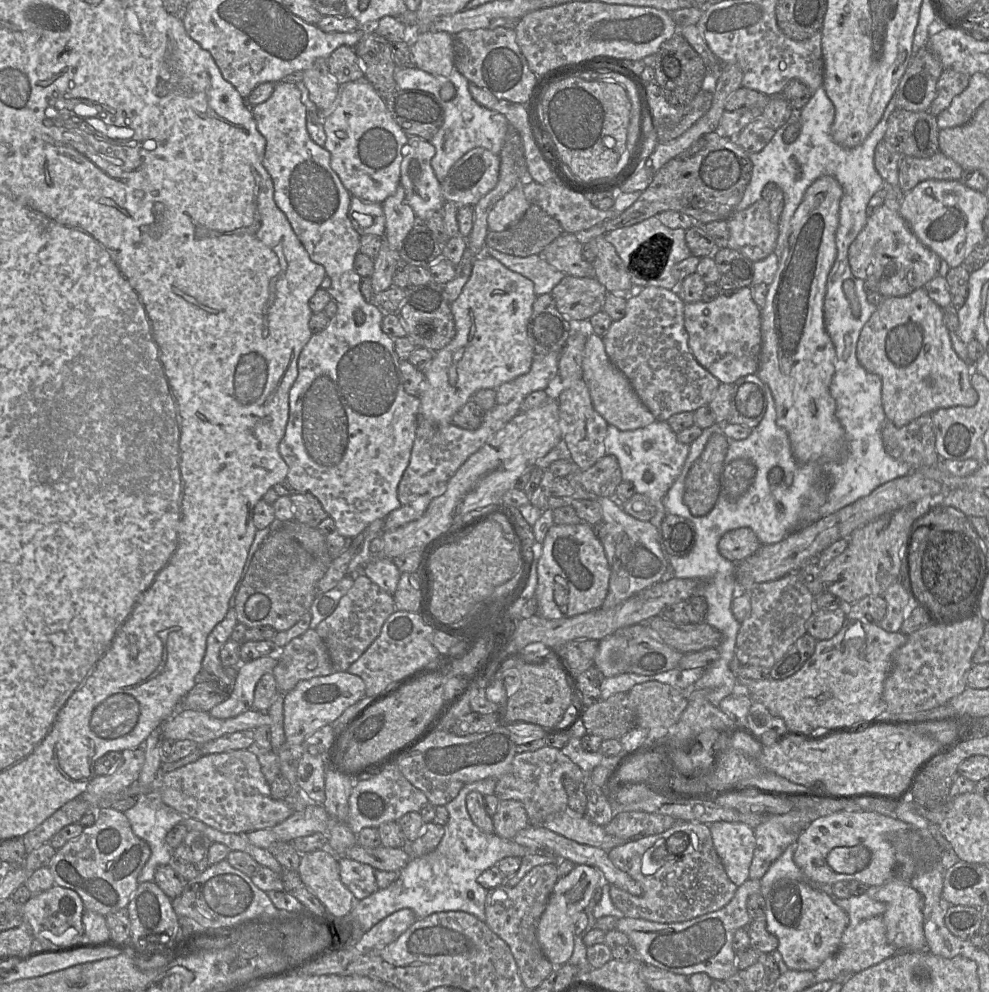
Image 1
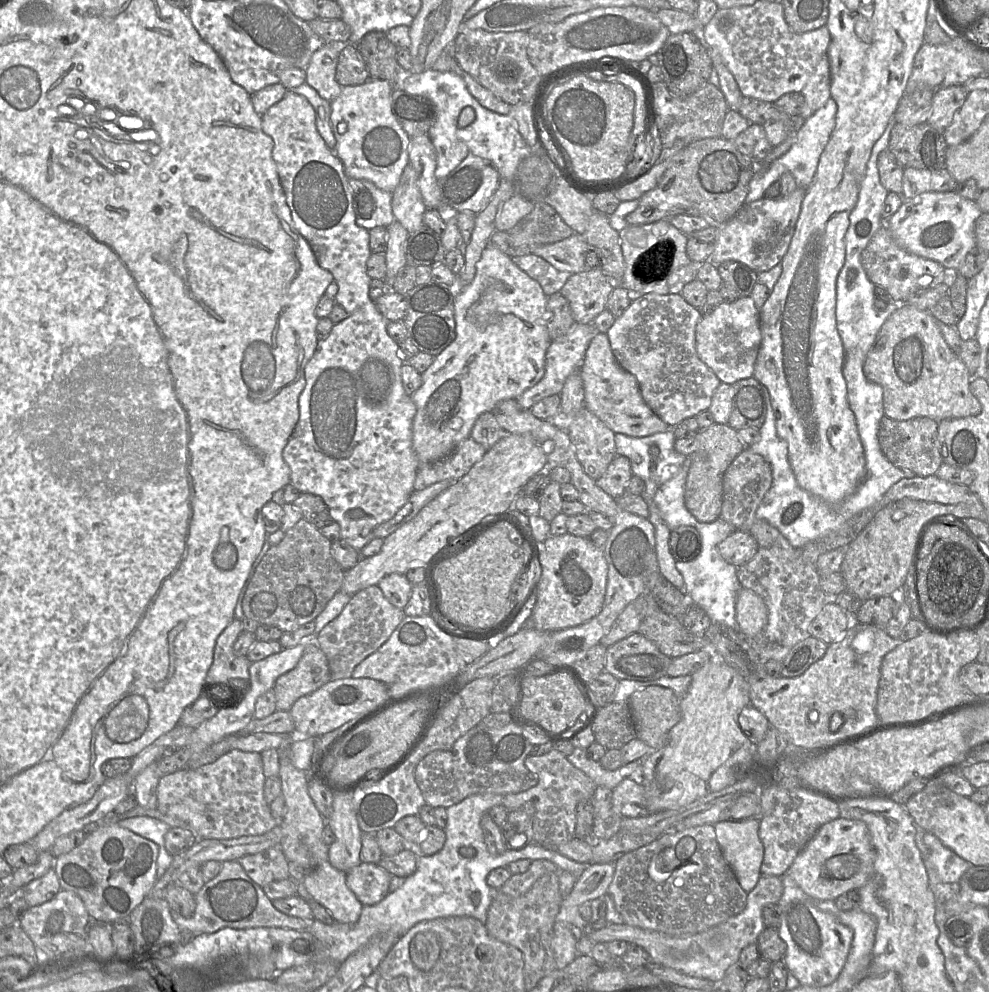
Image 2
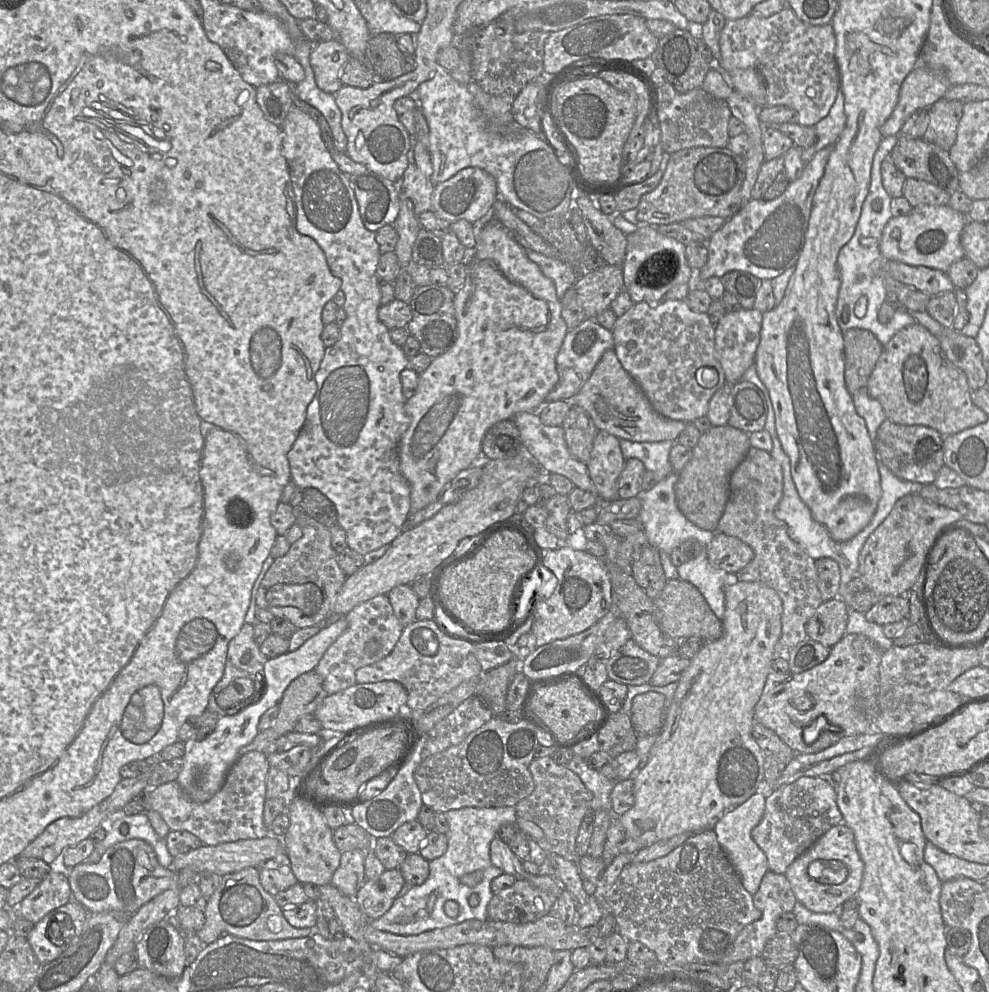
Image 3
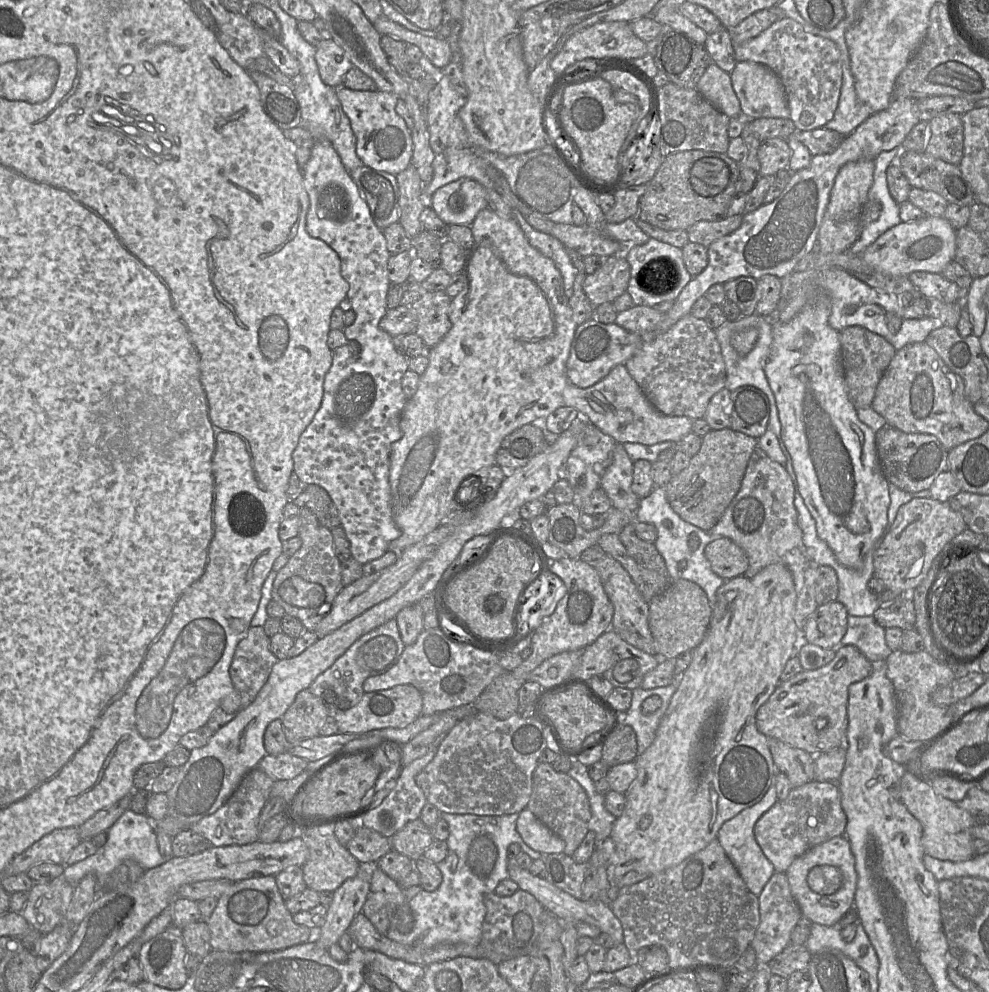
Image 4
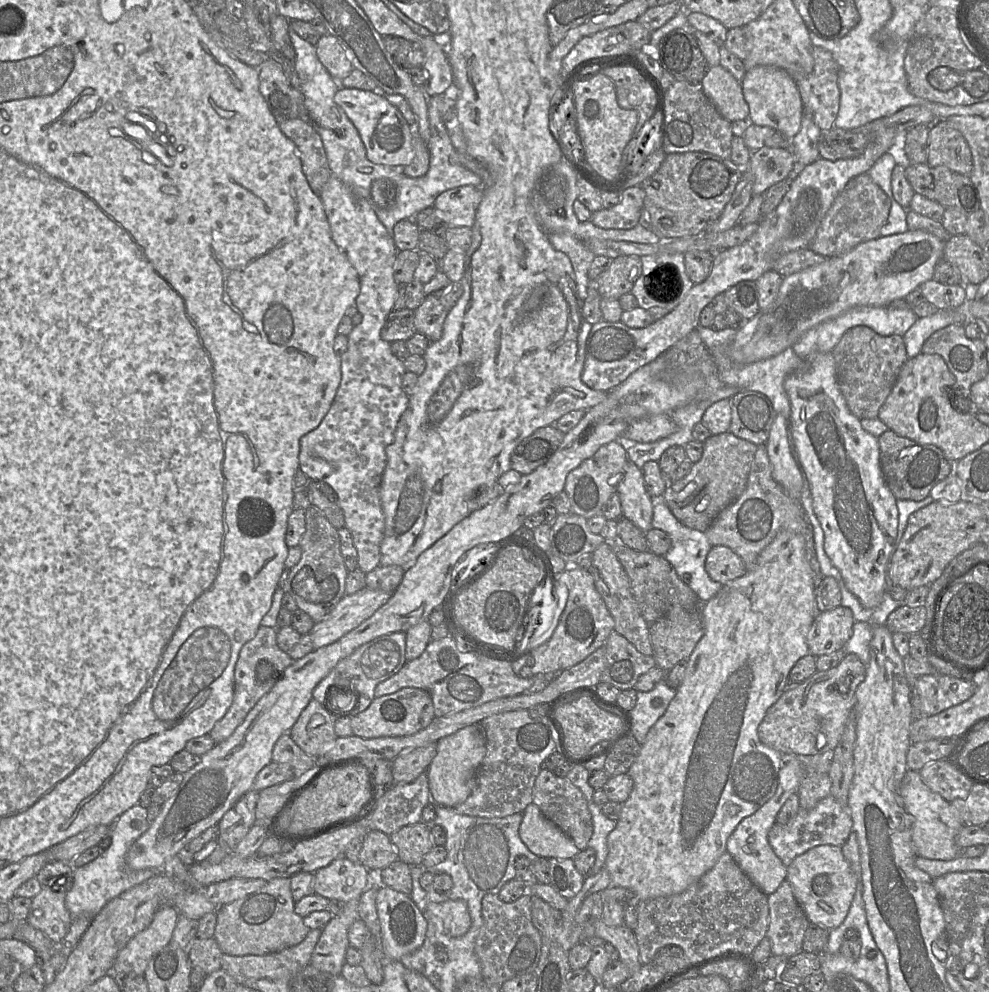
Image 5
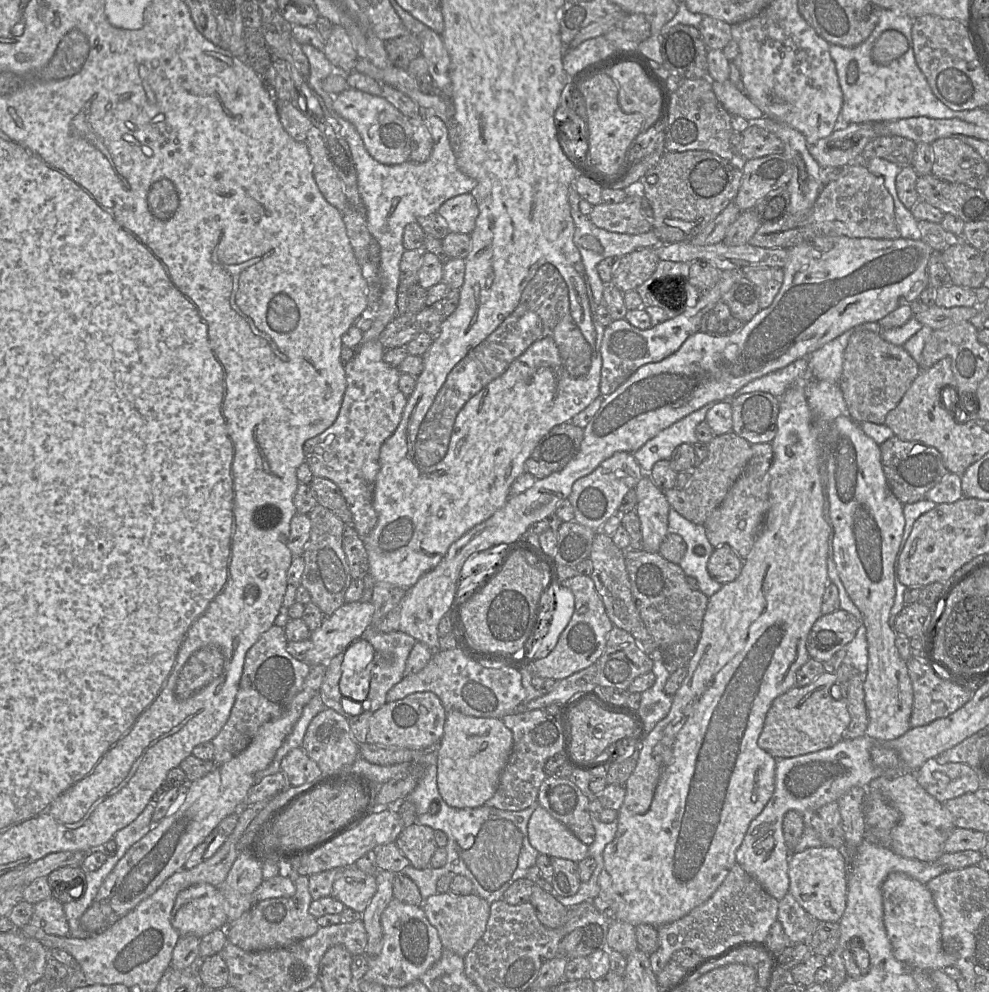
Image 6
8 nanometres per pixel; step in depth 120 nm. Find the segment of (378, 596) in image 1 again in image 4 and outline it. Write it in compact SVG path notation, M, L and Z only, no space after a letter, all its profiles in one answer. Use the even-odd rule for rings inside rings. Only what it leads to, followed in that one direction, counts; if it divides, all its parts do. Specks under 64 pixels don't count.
M396 618L390 619L357 639L332 666L317 676L308 689L323 701L327 695L337 709L350 709L363 697L364 681L388 671L398 662L404 648Z

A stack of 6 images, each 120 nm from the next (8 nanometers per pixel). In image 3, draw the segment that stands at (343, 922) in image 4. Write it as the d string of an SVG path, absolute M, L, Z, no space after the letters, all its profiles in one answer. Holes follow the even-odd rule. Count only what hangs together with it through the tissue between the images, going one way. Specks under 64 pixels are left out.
M353 850L341 855L340 865L333 874L331 884L344 895L355 898L359 889L365 883L366 852Z

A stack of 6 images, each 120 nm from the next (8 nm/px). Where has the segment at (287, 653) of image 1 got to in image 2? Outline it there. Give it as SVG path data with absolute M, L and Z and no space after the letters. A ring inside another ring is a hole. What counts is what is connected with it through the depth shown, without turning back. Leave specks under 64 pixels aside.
M309 643L295 668L279 676L274 685L276 710L290 711L293 704L331 680L327 658L318 643Z

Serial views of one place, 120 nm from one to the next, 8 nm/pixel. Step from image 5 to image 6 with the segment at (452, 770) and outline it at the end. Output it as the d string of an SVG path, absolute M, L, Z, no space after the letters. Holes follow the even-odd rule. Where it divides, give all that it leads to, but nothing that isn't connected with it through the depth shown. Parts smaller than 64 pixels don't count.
M447 710L437 751L437 787L448 806L477 808L494 795L513 746L513 734L501 719L467 716Z

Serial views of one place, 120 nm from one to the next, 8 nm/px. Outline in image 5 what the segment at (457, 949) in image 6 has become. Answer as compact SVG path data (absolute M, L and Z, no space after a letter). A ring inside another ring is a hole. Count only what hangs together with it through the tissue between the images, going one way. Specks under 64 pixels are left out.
M426 900L426 914L438 929L450 937L461 937L471 926L471 917L464 900L436 903Z

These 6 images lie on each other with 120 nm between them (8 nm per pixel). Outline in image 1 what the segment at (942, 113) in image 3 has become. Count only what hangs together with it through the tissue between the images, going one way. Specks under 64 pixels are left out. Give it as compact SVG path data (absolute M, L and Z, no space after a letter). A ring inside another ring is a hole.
M943 69L936 89L936 96L930 106L931 114L939 115L949 107L954 97L962 93L969 84L970 76L952 69Z

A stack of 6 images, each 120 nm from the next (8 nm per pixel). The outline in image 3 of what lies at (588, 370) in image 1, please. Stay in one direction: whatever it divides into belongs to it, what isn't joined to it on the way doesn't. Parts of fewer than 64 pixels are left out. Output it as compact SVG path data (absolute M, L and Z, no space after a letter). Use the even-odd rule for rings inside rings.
M614 349L605 351L579 392L565 401L586 410L598 430L633 442L676 442L687 424L666 418L654 410L640 386L623 368Z

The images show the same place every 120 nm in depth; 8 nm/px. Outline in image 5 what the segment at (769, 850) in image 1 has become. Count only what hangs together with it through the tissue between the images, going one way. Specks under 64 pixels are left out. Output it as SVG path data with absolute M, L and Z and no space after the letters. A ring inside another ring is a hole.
M829 795L813 808L799 808L797 815L786 824L775 823L768 833L768 842L782 863L787 867L799 855L820 845L842 847L852 832L852 819L847 807L843 807Z

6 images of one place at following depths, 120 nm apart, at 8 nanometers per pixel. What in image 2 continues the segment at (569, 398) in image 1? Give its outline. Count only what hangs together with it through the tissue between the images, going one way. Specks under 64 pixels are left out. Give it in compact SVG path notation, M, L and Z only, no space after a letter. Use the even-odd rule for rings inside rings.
M587 407L573 418L568 435L584 472L594 481L617 456L615 433Z

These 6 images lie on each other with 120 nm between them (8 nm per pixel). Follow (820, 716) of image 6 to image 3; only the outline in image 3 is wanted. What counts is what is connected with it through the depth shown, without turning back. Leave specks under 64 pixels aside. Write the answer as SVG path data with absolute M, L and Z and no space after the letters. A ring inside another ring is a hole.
M845 634L839 642L830 648L828 658L815 667L799 674L770 672L763 692L754 708L755 722L774 731L795 754L819 752L834 745L843 737L880 732L874 728L874 720L870 720L859 709L859 698L878 695L879 665L883 653L874 642L864 635ZM820 716L824 716L828 723L832 724L833 729L832 731L823 730L816 741L807 744L802 736L803 731Z

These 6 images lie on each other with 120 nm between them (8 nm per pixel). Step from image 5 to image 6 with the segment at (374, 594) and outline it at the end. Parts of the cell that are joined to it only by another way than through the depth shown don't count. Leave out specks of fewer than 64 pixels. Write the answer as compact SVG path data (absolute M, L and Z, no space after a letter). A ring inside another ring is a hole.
M345 602L322 624L310 632L312 647L307 651L306 663L310 666L324 664L342 653L352 642L362 637L370 625L374 606L369 602Z

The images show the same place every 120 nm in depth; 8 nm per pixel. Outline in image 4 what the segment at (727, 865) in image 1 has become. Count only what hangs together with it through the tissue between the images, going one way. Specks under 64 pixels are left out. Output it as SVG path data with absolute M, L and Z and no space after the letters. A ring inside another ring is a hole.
M772 785L764 797L753 806L742 810L733 818L724 822L717 833L717 838L726 855L731 860L748 889L759 896L775 873L773 864L765 857L754 836L754 826L757 820L778 801L776 787Z

